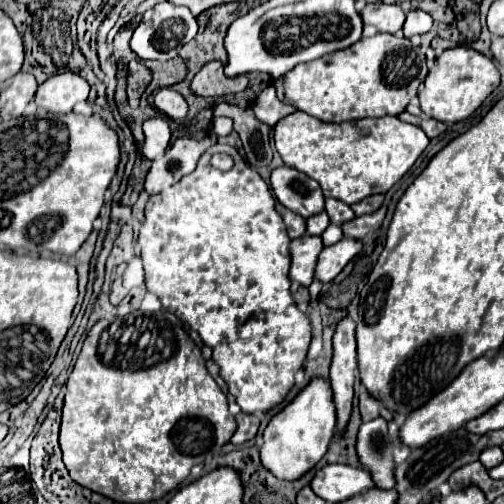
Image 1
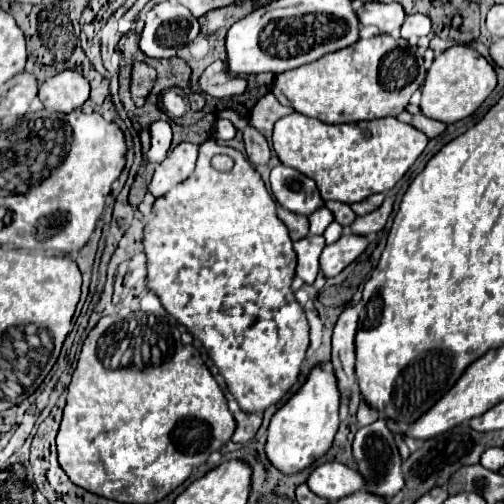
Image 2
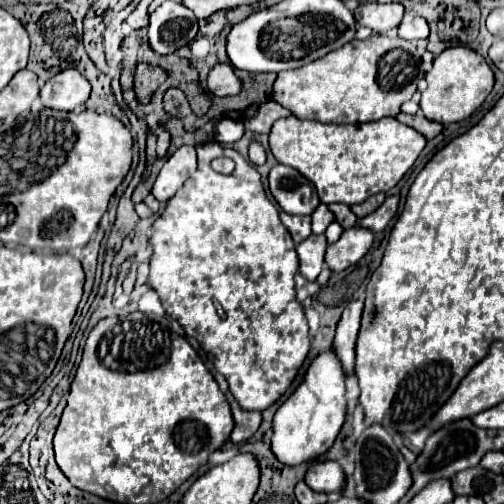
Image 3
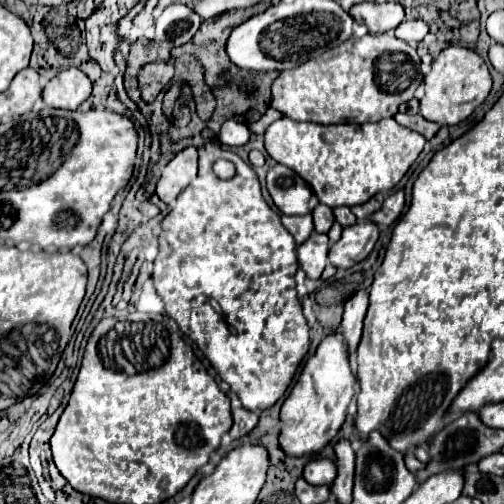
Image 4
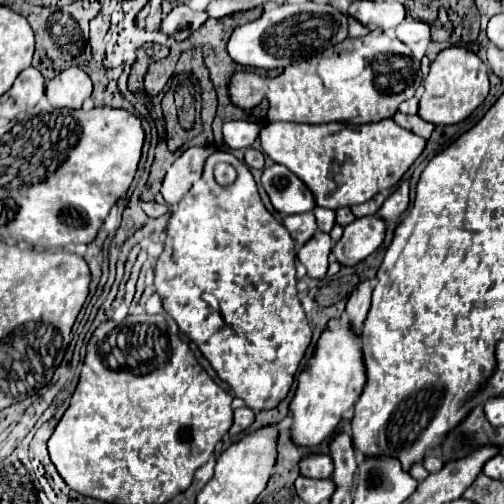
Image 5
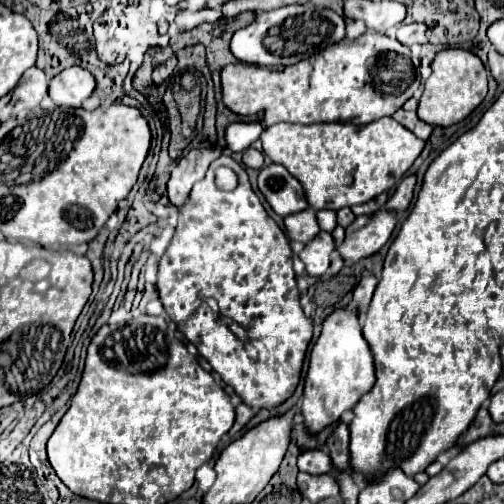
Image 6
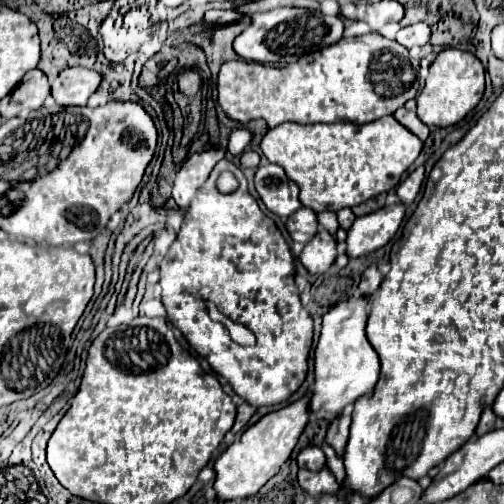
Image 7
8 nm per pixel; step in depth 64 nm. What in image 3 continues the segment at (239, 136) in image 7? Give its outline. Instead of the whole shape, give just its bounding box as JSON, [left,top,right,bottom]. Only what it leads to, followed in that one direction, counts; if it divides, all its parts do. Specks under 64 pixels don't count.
[214,118,244,144]

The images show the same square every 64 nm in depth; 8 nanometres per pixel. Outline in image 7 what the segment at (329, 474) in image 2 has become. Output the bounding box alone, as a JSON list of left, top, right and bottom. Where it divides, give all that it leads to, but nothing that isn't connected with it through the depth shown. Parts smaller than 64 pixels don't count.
[298,446,326,470]

